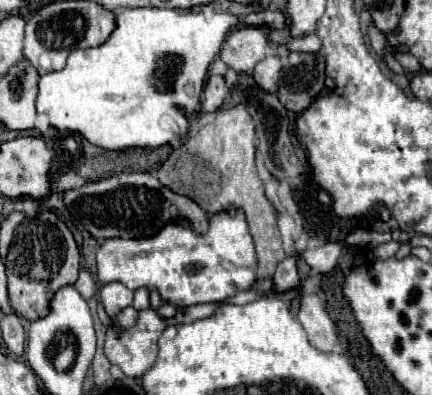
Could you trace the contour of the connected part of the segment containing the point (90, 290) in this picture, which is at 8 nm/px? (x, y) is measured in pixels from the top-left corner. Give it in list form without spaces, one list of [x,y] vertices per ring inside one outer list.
[[[81,270],[81,274],[79,274],[79,280],[75,282],[75,288],[81,292],[81,296],[85,298],[85,300],[91,300],[95,294],[97,294],[97,282],[91,278],[91,274],[87,272],[87,270]]]

